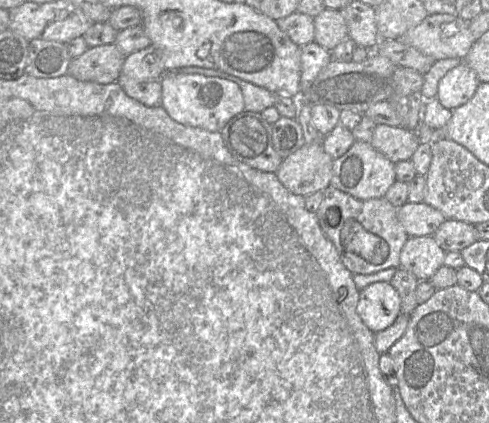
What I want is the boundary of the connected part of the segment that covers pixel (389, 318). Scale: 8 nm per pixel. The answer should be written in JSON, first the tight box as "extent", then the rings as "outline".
{"extent":[357,282,400,333],"outline":[[[375,282],[360,290],[357,314],[373,333],[391,326],[400,313],[400,296],[389,282]]]}

